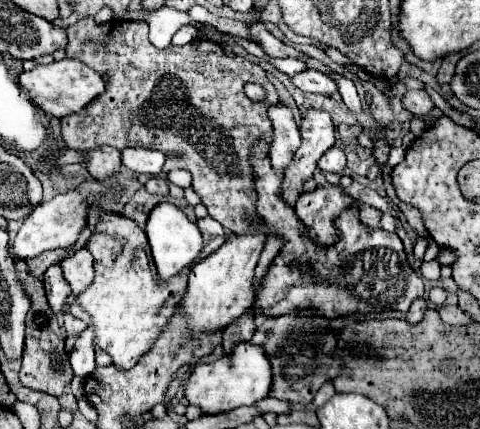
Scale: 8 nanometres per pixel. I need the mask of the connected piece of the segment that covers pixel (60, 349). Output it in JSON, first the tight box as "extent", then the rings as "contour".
{"extent":[16,261,74,397],"contour":[[[18,261],[16,267],[18,267],[18,275],[22,279],[24,291],[32,299],[32,309],[26,315],[26,343],[24,343],[20,381],[28,389],[60,397],[64,387],[72,381],[74,373],[72,373],[72,367],[68,361],[68,353],[64,349],[64,339],[62,339],[62,333],[60,333],[60,327],[56,321],[56,315],[54,315],[54,311],[50,311],[42,281],[28,273],[28,267],[24,261]]]}

